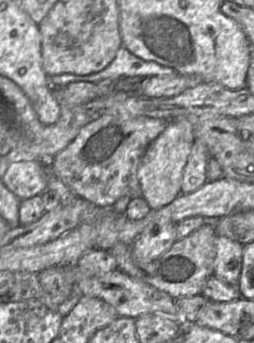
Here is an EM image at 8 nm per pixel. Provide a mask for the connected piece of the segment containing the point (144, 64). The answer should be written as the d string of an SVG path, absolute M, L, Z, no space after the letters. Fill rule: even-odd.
M121 45L114 59L103 70L88 74L76 75L70 73L49 76L49 82L55 88L65 86L71 82L97 83L106 78L122 77L153 77L172 75L175 71L167 66L153 61L145 61L132 54L126 47Z

